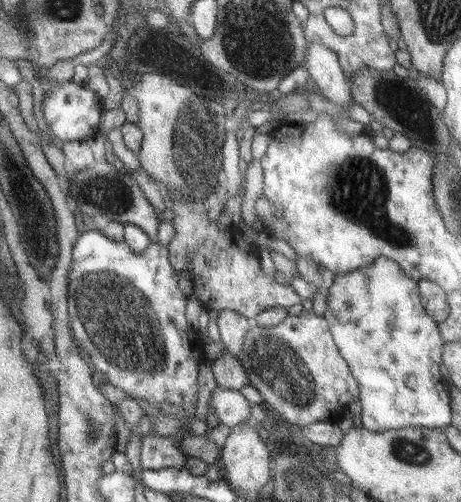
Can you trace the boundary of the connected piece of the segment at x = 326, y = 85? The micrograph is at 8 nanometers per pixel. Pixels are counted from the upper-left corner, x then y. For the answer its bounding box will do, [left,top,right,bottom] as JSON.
[303,42,353,107]

